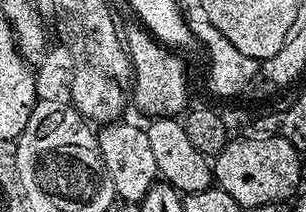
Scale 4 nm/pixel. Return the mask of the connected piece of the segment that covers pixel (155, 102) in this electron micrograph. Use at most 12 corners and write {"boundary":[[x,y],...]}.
{"boundary":[[142,26],[125,29],[132,100],[147,117],[187,107],[186,64]]}

